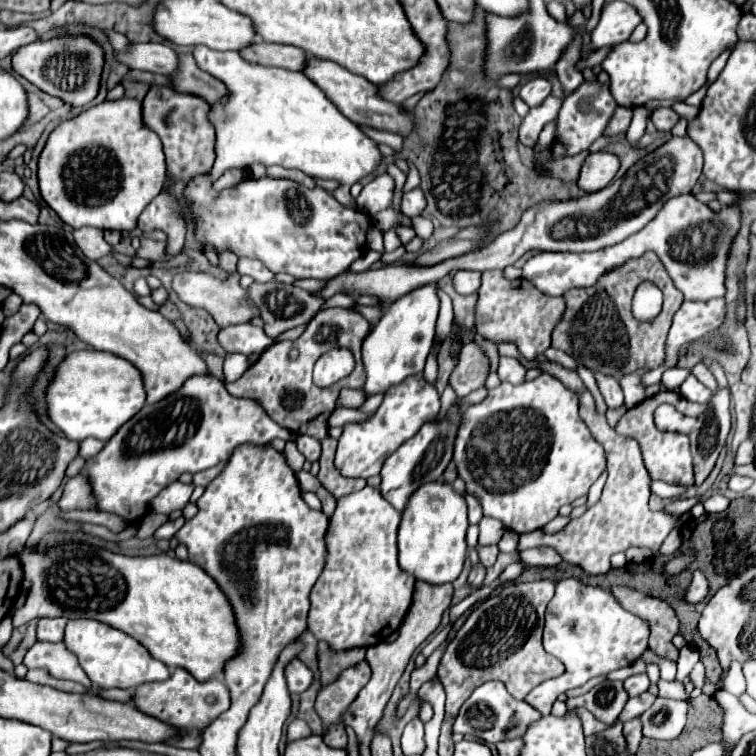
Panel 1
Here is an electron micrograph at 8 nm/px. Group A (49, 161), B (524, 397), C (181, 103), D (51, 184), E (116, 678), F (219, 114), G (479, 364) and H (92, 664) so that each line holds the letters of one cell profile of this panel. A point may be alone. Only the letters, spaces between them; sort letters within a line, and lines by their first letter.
A D
B
C
E H
F
G

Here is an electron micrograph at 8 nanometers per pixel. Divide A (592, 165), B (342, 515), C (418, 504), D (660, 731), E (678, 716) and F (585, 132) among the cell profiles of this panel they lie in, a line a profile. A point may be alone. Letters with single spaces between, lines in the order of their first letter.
A
B
C
D E
F

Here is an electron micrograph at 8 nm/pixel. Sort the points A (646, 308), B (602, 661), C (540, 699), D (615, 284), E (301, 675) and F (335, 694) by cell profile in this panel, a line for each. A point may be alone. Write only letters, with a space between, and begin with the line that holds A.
A
B C
D
E
F

